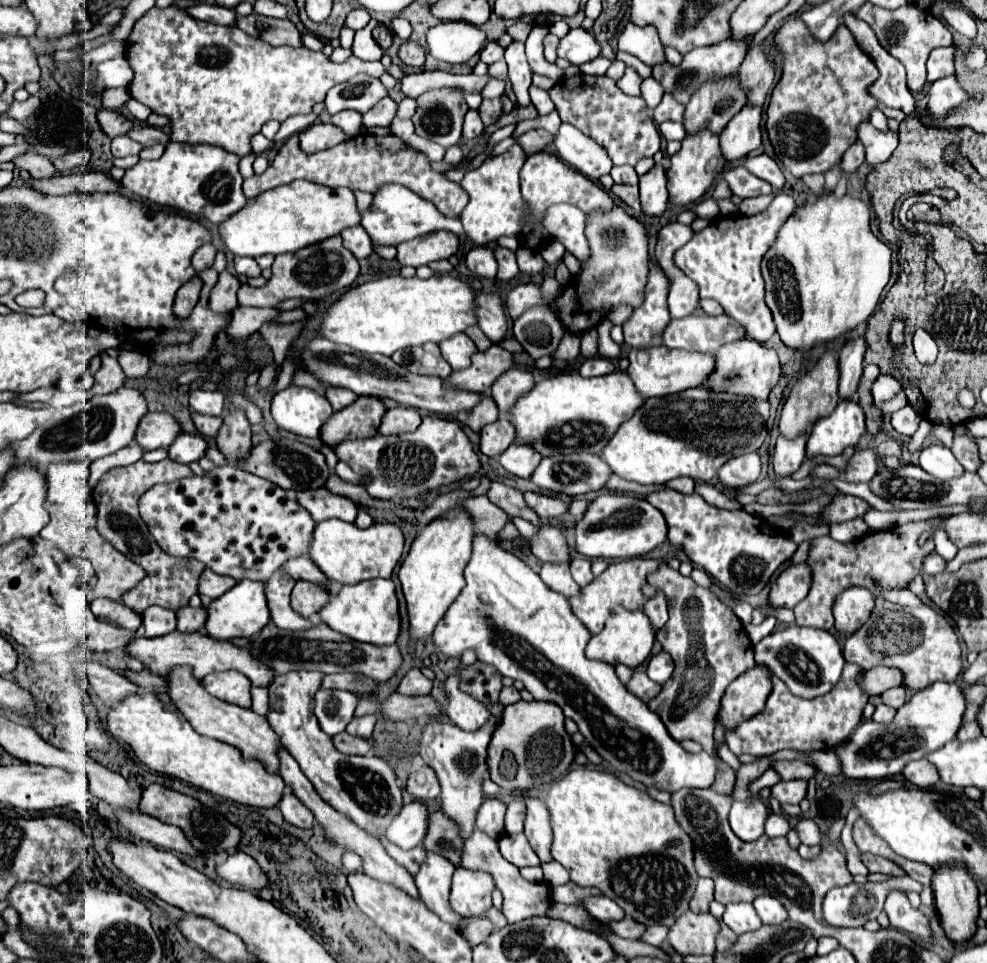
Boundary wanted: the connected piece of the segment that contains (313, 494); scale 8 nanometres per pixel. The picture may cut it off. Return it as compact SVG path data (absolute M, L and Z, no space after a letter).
M318 488L318 490L302 490L296 494L300 506L304 506L312 518L316 522L328 520L328 518L338 518L344 522L354 522L356 514L358 514L358 506L346 498L346 496L338 496L332 494L326 488Z

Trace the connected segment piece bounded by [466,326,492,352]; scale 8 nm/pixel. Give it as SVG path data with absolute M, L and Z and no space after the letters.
M474 326L472 330L466 330L466 334L474 340L474 344L478 346L478 350L480 350L480 352L486 352L486 350L492 346L492 342L486 338L486 334L484 334L478 326Z

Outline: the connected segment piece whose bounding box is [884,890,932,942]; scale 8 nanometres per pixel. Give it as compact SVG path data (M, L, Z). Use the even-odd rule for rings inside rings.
M892 890L886 898L884 912L890 918L892 928L908 932L908 934L912 934L912 936L916 936L918 940L924 940L924 942L932 940L928 918L918 908L910 906L910 902L906 898L906 892Z

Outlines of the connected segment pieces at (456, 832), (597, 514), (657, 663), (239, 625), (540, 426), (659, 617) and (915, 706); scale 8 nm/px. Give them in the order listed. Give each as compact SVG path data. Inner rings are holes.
M432 812L428 834L424 838L424 848L428 852L444 856L456 868L460 868L462 846L464 846L464 842L460 838L460 826L452 818L448 818L446 814Z
M602 494L590 502L588 512L576 524L576 548L578 552L590 558L634 558L652 552L656 546L660 546L666 540L666 534L668 534L668 526L662 512L656 510L646 500L628 494Z
M660 652L660 654L652 656L650 662L648 662L648 670L646 672L648 672L650 680L654 680L658 684L664 684L672 676L672 672L674 672L672 656L668 652Z
M240 580L232 590L210 602L204 632L208 632L208 636L216 640L250 638L252 634L260 632L268 622L270 622L270 612L264 598L264 582Z
M612 372L598 378L582 378L580 374L560 374L538 382L524 398L518 398L516 406L510 410L510 422L516 428L516 442L532 444L542 456L552 456L564 452L566 448L574 450L592 450L600 454L610 438L616 434L620 424L624 424L632 414L644 404L644 396L636 390L628 372Z
M658 592L656 598L650 598L650 600L646 602L646 606L644 606L644 614L650 618L654 632L658 632L658 630L666 624L666 620L668 620L668 614L666 614L666 598L664 598L664 594Z
M934 682L932 686L926 686L896 712L896 718L888 726L882 726L874 720L864 720L852 732L850 740L834 750L842 762L842 774L848 778L868 780L884 780L900 774L908 762L920 760L954 740L962 726L964 712L966 698L958 684Z

